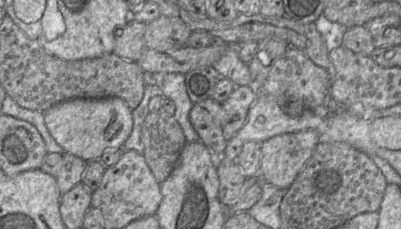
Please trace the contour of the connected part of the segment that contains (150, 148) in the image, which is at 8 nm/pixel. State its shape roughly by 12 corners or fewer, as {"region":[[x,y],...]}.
{"region":[[150,112],[143,156],[162,184],[185,144],[174,115]]}

